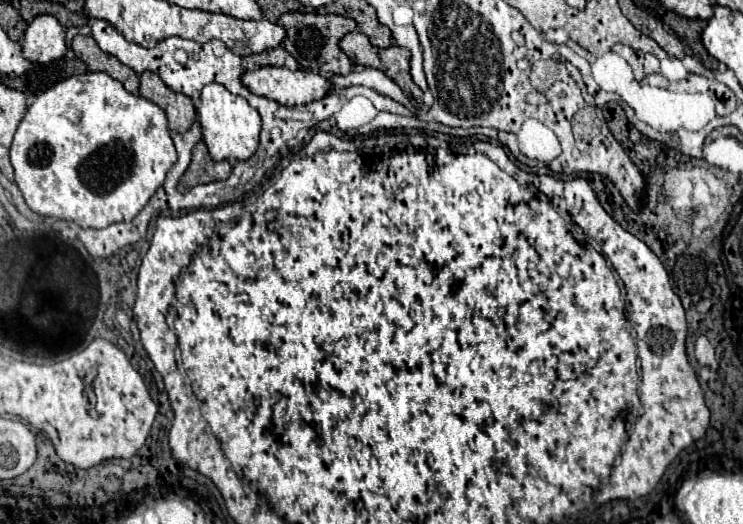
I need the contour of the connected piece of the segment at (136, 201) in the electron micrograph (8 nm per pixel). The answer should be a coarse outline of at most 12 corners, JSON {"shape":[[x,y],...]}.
{"shape":[[106,72],[14,134],[34,212],[132,220],[176,162],[162,108]]}

